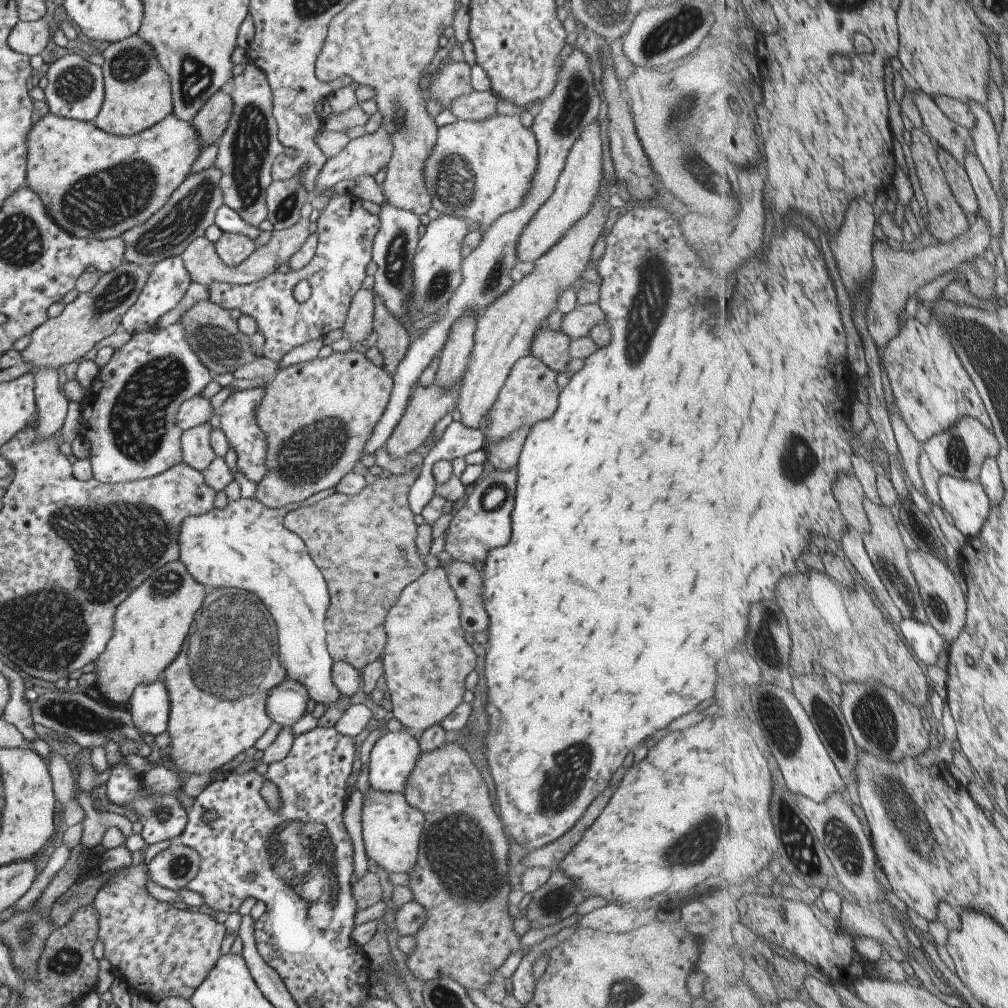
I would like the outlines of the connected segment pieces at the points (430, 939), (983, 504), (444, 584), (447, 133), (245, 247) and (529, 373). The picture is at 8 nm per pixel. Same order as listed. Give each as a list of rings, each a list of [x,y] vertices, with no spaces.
[[[453,739],[447,740],[441,748],[425,750],[425,754],[420,752],[401,793],[424,816],[417,860],[413,868],[407,870],[407,887],[413,893],[413,901],[425,909],[425,922],[412,935],[415,948],[406,955],[409,972],[421,981],[448,978],[465,989],[482,990],[493,980],[506,957],[518,950],[521,938],[514,932],[513,918],[507,912],[507,898],[513,890],[509,886],[509,842],[504,828],[495,815],[479,771],[473,766],[465,748]]]
[[[941,475],[938,492],[942,508],[951,515],[956,528],[966,539],[979,536],[993,508],[983,484]]]
[[[440,566],[425,570],[397,598],[384,621],[386,641],[380,656],[383,678],[390,694],[392,716],[418,735],[441,722],[462,702],[463,680],[474,670],[477,660],[463,637],[459,603]]]
[[[493,113],[485,120],[459,120],[441,126],[436,134],[435,146],[423,164],[423,184],[429,192],[430,206],[447,216],[463,218],[468,223],[475,222],[477,230],[483,232],[493,224],[500,214],[511,212],[525,198],[537,168],[537,148],[533,133],[519,122],[515,114],[504,116]]]
[[[222,232],[221,236],[211,242],[217,258],[225,266],[239,266],[255,249],[253,241],[243,234]]]
[[[527,355],[519,358],[511,370],[501,390],[497,393],[493,404],[490,406],[489,434],[495,434],[495,438],[507,438],[511,432],[523,428],[532,427],[539,420],[547,420],[557,406],[559,390],[555,383],[556,374],[535,356]]]

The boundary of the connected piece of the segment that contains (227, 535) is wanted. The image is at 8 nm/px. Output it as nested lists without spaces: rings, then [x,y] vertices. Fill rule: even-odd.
[[[239,497],[235,501],[229,501],[223,509],[211,508],[209,512],[187,516],[181,520],[179,532],[177,532],[177,548],[179,556],[177,560],[183,563],[189,576],[201,584],[214,590],[225,588],[223,596],[250,600],[250,605],[257,608],[262,614],[267,614],[267,622],[275,626],[275,654],[279,657],[279,664],[285,670],[285,680],[295,680],[307,690],[308,700],[314,704],[321,703],[324,710],[341,698],[339,690],[331,682],[331,668],[333,660],[328,654],[325,642],[324,622],[327,608],[329,608],[329,594],[326,584],[315,568],[313,560],[305,550],[301,539],[283,528],[283,516],[290,508],[267,508],[255,498]]]

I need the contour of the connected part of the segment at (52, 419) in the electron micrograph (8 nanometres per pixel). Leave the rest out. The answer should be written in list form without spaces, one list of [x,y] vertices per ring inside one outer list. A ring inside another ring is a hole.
[[[41,368],[33,376],[33,394],[37,408],[37,438],[49,438],[63,426],[67,398],[57,388],[56,368]]]

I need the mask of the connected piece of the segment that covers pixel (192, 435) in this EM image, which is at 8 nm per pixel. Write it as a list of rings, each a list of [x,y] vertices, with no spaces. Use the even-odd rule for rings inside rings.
[[[207,422],[203,426],[193,426],[193,428],[181,432],[182,460],[197,472],[207,468],[207,464],[216,457],[209,444],[211,429],[209,422]]]

